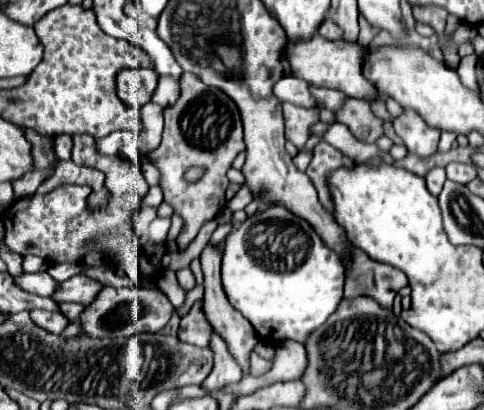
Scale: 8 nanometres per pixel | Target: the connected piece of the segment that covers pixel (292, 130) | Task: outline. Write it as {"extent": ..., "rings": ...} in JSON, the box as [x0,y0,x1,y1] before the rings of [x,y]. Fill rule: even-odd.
{"extent":[282,103,318,149],"rings":[[[282,103],[282,109],[286,121],[286,139],[300,149],[308,141],[310,125],[318,121],[318,109],[304,109],[292,103]]]}

